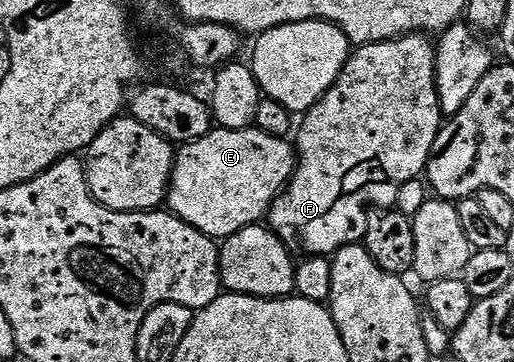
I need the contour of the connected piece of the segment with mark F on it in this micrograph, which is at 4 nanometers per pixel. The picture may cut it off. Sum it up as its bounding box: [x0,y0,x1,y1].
[268,33,444,257]

